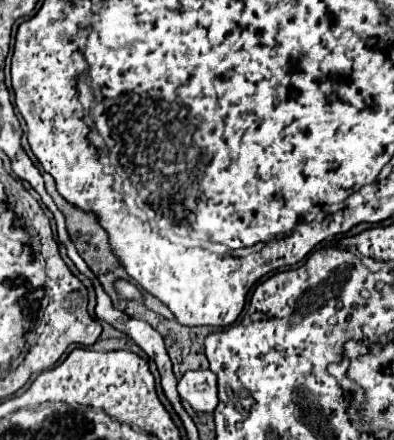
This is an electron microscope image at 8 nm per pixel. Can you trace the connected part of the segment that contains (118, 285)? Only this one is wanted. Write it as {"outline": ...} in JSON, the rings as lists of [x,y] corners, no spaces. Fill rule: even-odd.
{"outline":[[[122,278],[114,280],[114,288],[116,288],[116,292],[120,294],[120,298],[134,300],[134,302],[144,302],[142,292],[140,292],[140,290],[138,290],[134,284],[130,284],[128,280],[122,280]]]}

